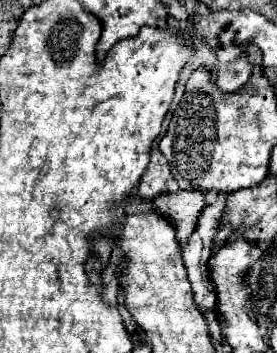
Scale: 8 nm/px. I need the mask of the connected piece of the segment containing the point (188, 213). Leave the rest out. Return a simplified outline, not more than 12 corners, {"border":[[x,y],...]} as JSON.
{"border":[[201,191],[163,193],[153,209],[185,249],[205,205]]}

